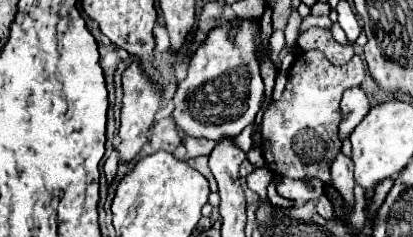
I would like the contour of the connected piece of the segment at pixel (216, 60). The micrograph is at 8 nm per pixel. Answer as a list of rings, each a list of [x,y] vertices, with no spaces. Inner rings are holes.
[[[234,17],[214,27],[208,33],[206,43],[196,49],[188,75],[178,83],[174,95],[172,117],[184,135],[220,141],[240,135],[250,123],[254,123],[266,97],[260,61],[256,59],[256,37],[260,27],[260,17]],[[230,27],[238,27],[234,39],[230,39]]]

